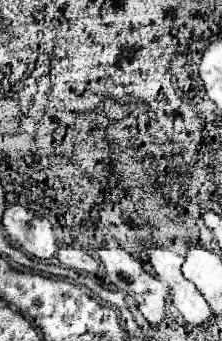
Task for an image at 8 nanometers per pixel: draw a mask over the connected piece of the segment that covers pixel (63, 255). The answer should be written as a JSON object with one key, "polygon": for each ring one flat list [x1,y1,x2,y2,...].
{"polygon":[[61,246,57,250,57,258,63,266,73,268,73,270,91,272,91,274,95,274,99,270,99,262,91,254,83,252,83,250,77,250,77,248,71,248,71,246]]}

